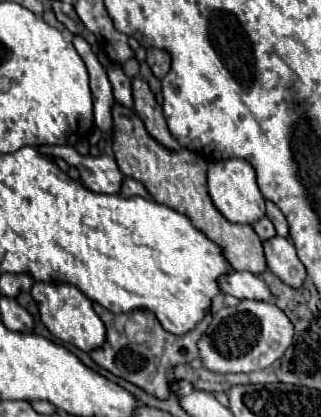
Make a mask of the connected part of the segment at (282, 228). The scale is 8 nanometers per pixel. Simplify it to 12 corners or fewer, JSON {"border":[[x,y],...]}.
{"border":[[266,202],[266,216],[272,220],[276,234],[290,238],[284,214]]}

